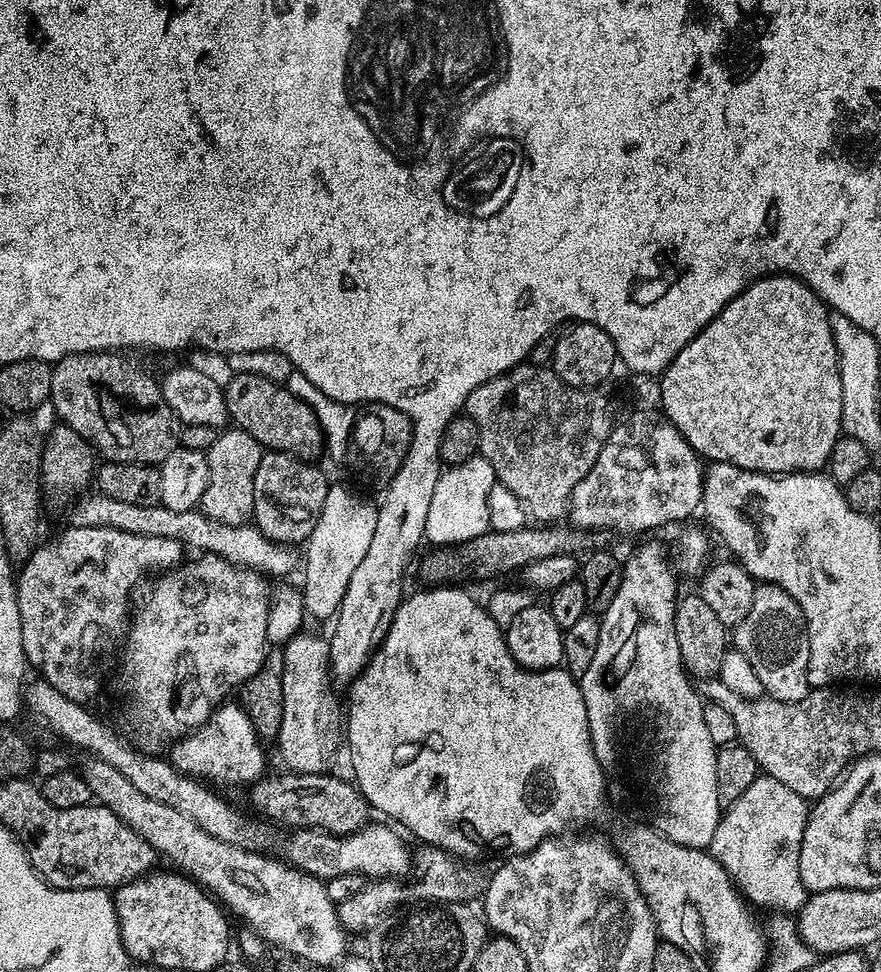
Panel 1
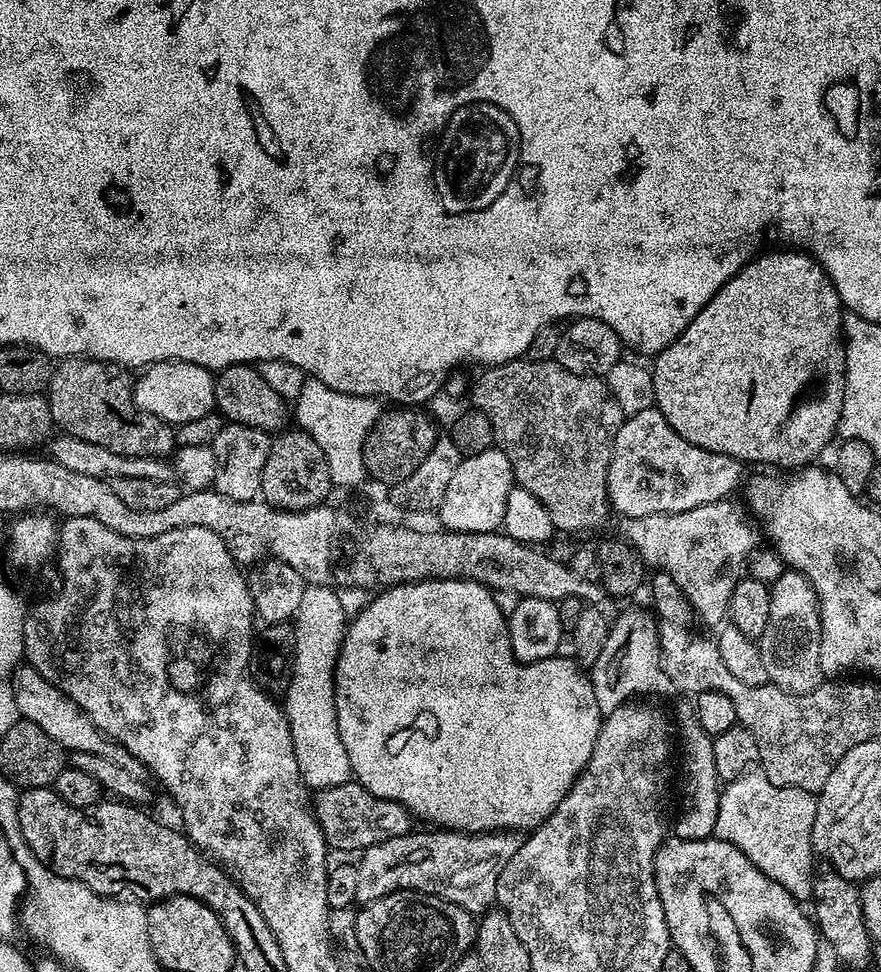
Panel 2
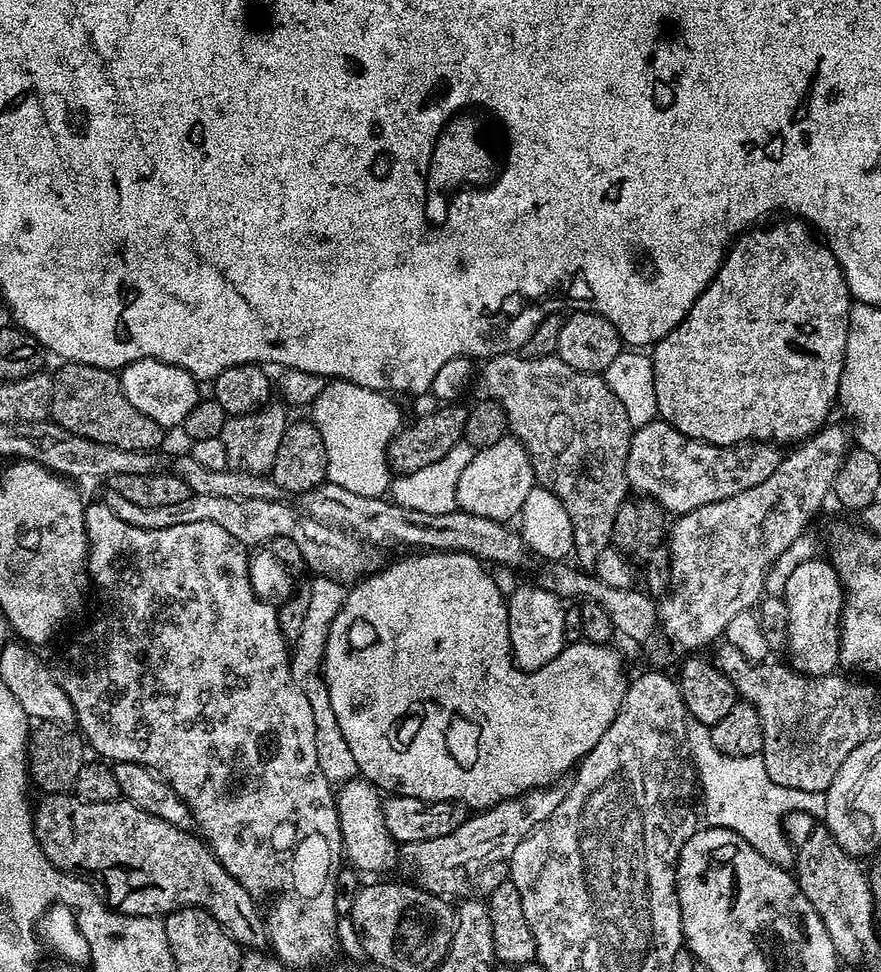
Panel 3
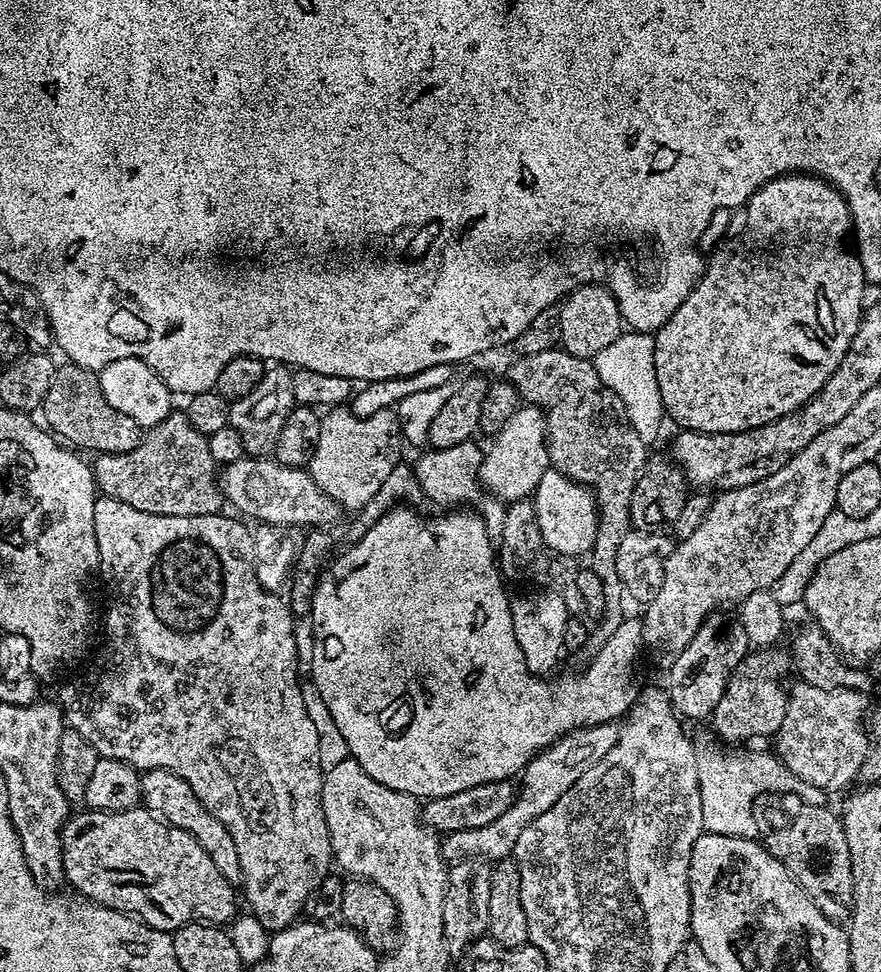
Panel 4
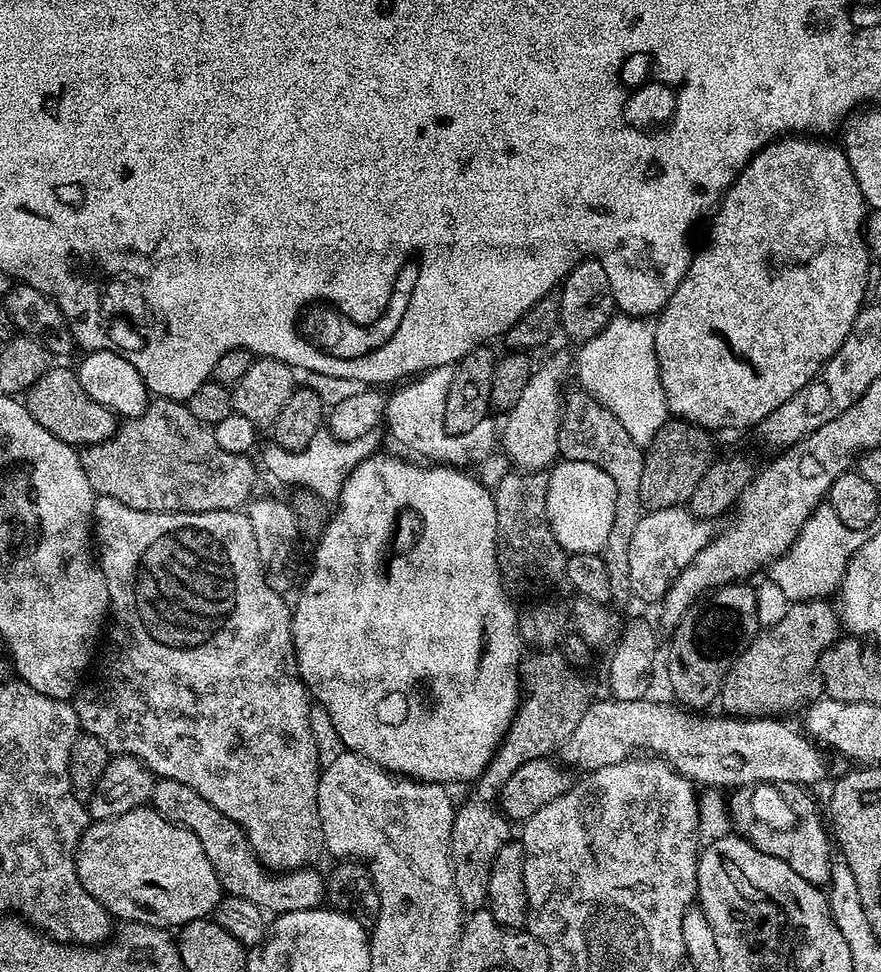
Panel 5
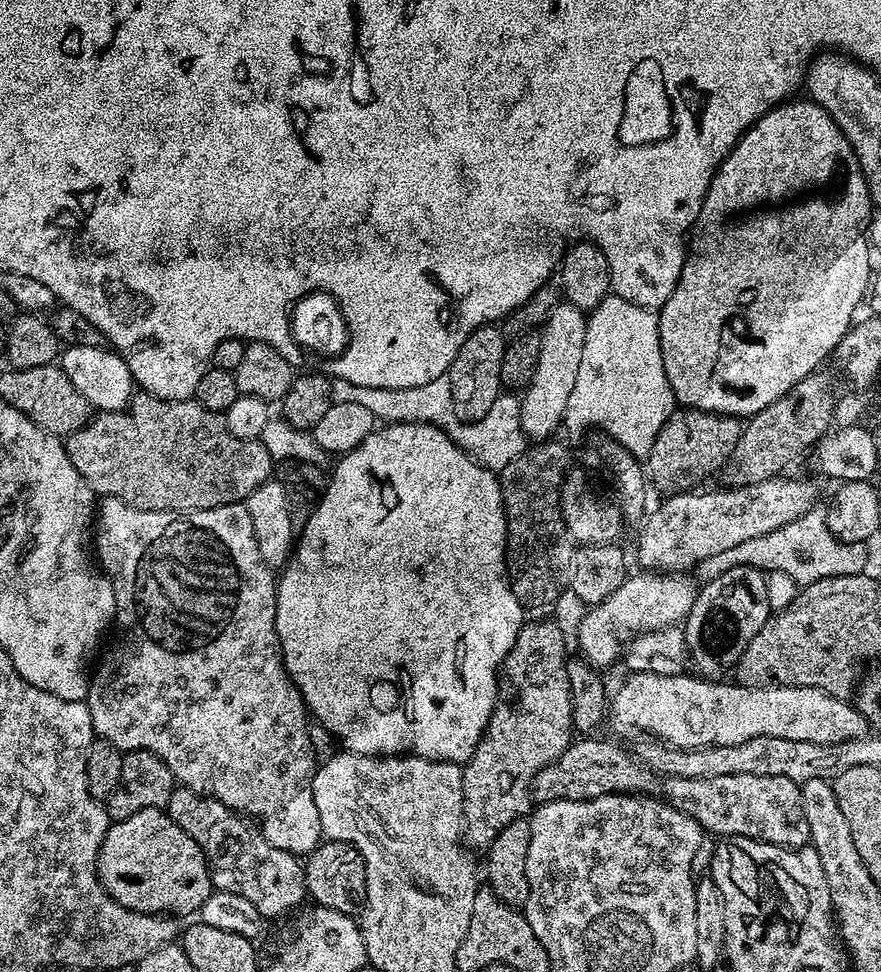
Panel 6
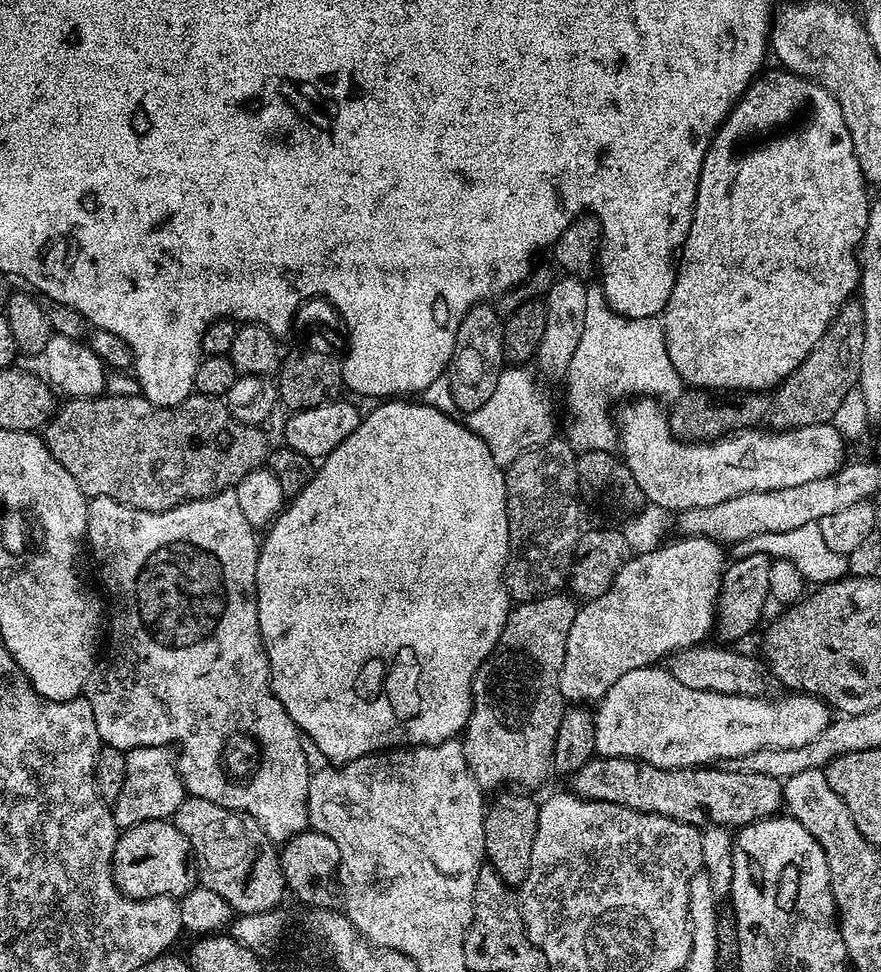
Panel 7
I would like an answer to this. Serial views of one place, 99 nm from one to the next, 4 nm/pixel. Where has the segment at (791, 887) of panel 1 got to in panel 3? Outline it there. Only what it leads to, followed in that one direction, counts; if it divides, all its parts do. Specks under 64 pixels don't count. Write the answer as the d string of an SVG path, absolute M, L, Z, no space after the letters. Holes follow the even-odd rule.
M688 716L685 721L685 735L686 742L688 748L688 754L692 759L692 764L694 769L696 769L697 781L700 787L700 795L702 794L702 800L704 802L704 812L702 808L702 814L706 816L705 823L709 827L714 828L722 828L728 829L731 832L738 834L740 837L744 838L746 842L750 843L750 846L754 848L754 850L758 850L760 854L768 861L774 862L776 865L780 867L787 867L791 865L794 860L794 848L793 845L790 846L785 834L784 828L782 826L782 820L786 817L790 812L808 812L812 816L816 816L816 818L822 818L825 814L825 798L827 793L818 792L818 791L804 791L804 790L795 790L793 787L784 787L778 786L776 782L773 781L772 778L766 773L765 762L763 755L746 755L746 756L730 756L730 755L722 755L716 746L714 746L713 738L712 738L712 729L709 725L699 722L698 719L693 716Z

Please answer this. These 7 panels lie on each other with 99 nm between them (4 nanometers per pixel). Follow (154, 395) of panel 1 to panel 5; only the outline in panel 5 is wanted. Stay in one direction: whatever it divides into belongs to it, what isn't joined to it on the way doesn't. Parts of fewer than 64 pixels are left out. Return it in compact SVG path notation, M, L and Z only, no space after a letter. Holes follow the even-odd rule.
M53 366L49 368L34 386L26 393L28 399L27 415L37 420L43 428L50 430L62 442L73 446L97 444L110 438L118 427L118 417L115 412L94 402L86 390L82 390L82 382L75 371L68 368Z

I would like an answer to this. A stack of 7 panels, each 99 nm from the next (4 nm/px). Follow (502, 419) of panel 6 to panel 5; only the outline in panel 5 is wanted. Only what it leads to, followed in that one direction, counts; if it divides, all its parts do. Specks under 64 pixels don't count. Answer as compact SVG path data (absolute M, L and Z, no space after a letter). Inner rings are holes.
M447 364L446 366L438 366L437 368L429 368L419 378L411 379L404 382L395 389L397 390L393 396L387 397L388 411L386 413L389 421L396 423L396 440L400 444L405 444L412 452L417 452L420 456L426 456L427 461L441 462L449 466L472 466L468 464L476 464L480 466L489 459L497 451L498 441L501 439L502 432L495 424L492 418L483 420L474 430L466 430L465 432L452 432L446 426L446 398L450 394L450 386L452 379L456 373L456 364Z

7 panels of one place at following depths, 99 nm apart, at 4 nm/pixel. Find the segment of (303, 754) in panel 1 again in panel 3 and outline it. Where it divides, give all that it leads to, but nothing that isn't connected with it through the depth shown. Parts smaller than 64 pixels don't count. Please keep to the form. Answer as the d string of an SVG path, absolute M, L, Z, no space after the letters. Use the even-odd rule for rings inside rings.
M316 576L310 584L310 610L306 610L306 622L302 622L302 634L298 634L294 647L290 652L292 680L296 687L306 696L310 711L314 714L314 730L316 731L316 754L320 772L333 786L344 784L357 775L354 754L350 754L350 746L342 738L342 730L338 730L338 718L334 718L334 710L330 707L330 694L324 681L324 650L328 631L338 610L342 610L346 588L339 580L331 580L328 576Z

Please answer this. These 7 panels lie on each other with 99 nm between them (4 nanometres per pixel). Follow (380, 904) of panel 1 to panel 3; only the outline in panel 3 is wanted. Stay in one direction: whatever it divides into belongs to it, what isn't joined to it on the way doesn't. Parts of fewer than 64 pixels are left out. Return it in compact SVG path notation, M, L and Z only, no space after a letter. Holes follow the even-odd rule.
M564 782L550 784L545 789L533 788L530 792L524 792L520 796L515 796L513 800L503 800L501 804L496 804L492 808L486 808L469 815L468 820L462 822L462 826L458 826L458 830L454 830L454 834L442 834L442 838L430 838L426 842L418 842L417 844L411 845L411 847L407 849L407 852L409 858L412 859L412 868L416 871L416 877L414 877L415 883L423 888L425 892L430 892L433 896L441 898L449 898L448 896L454 895L455 892L464 892L460 894L487 894L494 891L509 875L512 855L514 854L514 850L518 850L518 842L525 840L539 824L546 822L546 818L550 818L550 814L554 814L554 810L558 810L558 802L562 802L562 798L566 798L567 793L568 784Z

